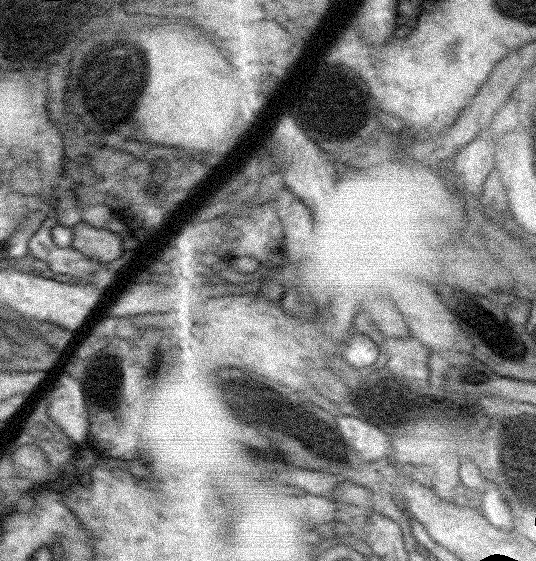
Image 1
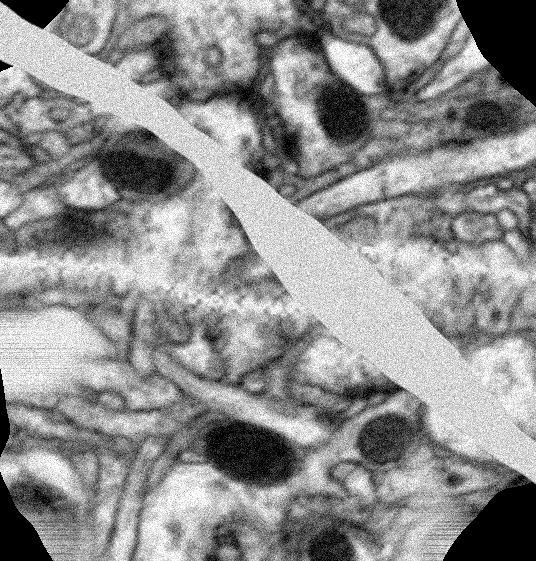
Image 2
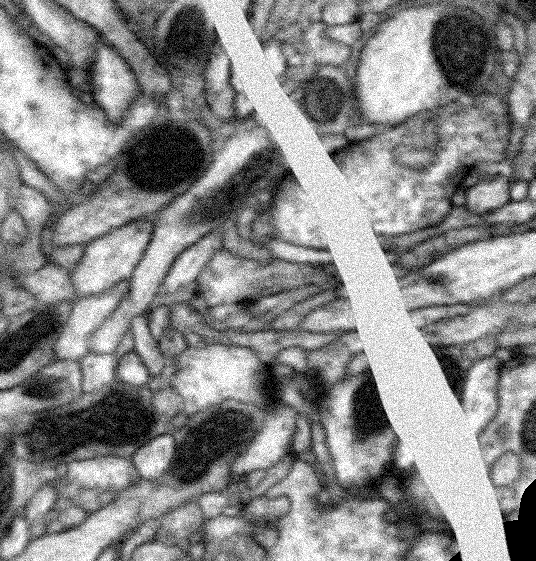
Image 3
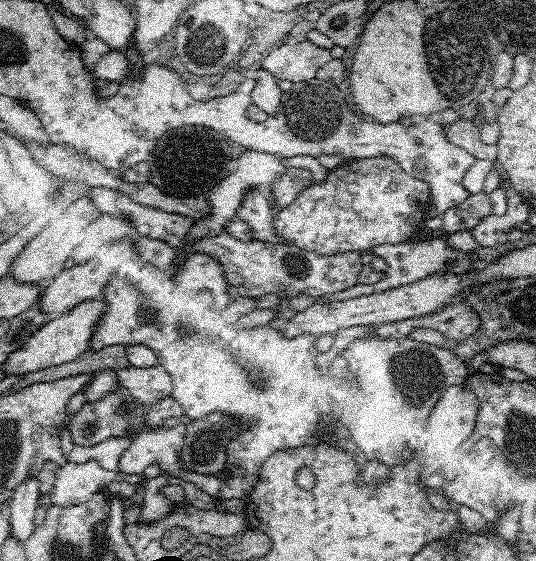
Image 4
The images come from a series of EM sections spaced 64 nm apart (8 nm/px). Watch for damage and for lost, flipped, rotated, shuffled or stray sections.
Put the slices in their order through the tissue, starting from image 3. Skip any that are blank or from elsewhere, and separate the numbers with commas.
3, 1, 2, 4

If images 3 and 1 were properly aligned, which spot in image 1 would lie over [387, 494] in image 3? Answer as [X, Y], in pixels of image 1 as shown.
[89, 462]

